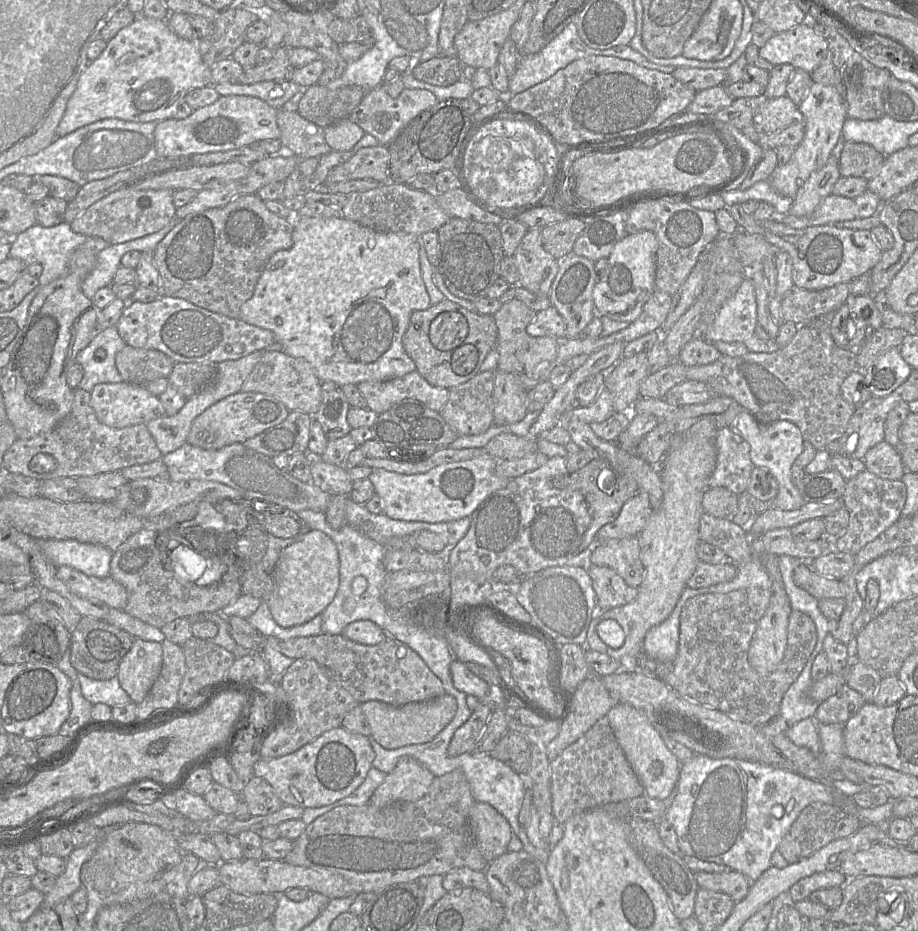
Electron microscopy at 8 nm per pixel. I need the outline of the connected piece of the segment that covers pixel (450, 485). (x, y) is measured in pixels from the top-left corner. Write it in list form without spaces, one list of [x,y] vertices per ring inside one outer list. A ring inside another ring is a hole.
[[[482,456],[470,460],[445,463],[426,473],[404,475],[384,469],[373,469],[368,479],[372,482],[375,494],[382,501],[383,513],[391,519],[440,523],[470,517],[475,509],[494,492],[504,488],[510,481],[498,476],[496,465],[499,460],[492,456]]]

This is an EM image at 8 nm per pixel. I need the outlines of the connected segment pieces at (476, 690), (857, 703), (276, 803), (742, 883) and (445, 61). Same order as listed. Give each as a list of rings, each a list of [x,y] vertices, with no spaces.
[[[455,659],[450,665],[452,682],[454,687],[466,695],[476,697],[479,702],[492,708],[506,708],[498,692],[492,689],[485,681],[475,676],[465,663]]]
[[[843,685],[834,695],[821,704],[814,715],[817,724],[842,724],[853,717],[865,704],[860,693]]]
[[[252,777],[241,794],[251,816],[265,816],[278,811],[284,804],[274,789],[262,778]]]
[[[730,870],[721,873],[695,872],[699,888],[723,892],[739,902],[748,894],[751,881],[742,873]]]
[[[456,56],[435,57],[417,64],[411,74],[425,83],[446,87],[459,81],[462,66]]]

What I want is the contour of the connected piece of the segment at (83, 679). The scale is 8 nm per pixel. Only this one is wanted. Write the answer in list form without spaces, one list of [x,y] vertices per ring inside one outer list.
[[[78,672],[82,696],[92,705],[103,703],[109,707],[123,707],[130,704],[131,698],[121,688],[117,676],[100,681],[91,679]]]

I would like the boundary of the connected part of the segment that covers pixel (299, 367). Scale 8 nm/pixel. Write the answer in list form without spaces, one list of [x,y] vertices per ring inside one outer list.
[[[264,351],[260,361],[243,382],[240,391],[273,396],[289,411],[300,411],[313,416],[321,404],[321,384],[313,366],[304,358],[292,357],[283,351]]]

